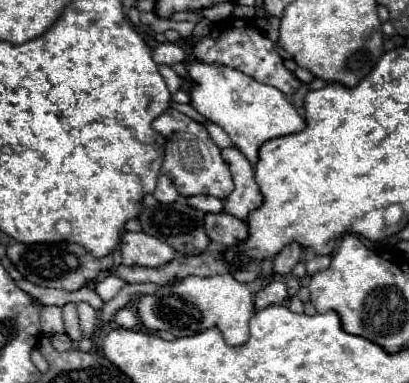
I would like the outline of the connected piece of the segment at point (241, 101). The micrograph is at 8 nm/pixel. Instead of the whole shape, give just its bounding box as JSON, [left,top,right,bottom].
[185,61,305,165]

